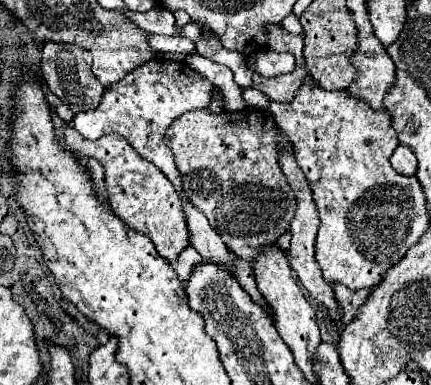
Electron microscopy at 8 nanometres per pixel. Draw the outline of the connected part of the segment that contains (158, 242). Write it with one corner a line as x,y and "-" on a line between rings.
63,122
65,148
79,158
91,156
105,168
107,202
111,204
113,214
125,220
129,228
147,234
165,260
177,260
179,252
189,246
189,234
173,184
159,172
157,166
151,166
151,162
139,158
139,154
135,154
131,144
121,134
107,134
99,140
87,140
73,128
75,126
71,126
71,122

